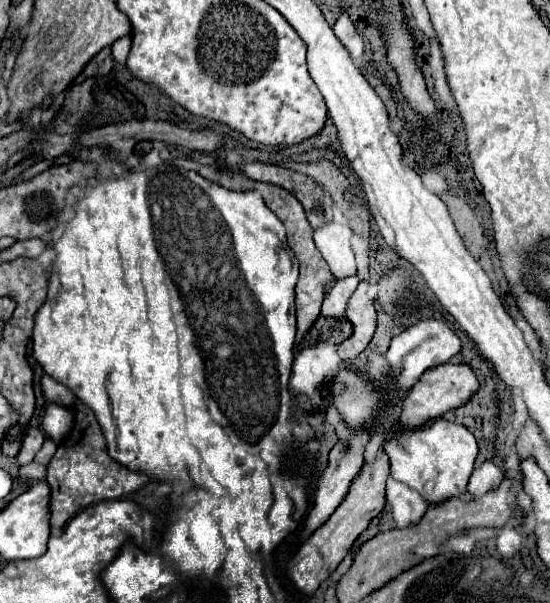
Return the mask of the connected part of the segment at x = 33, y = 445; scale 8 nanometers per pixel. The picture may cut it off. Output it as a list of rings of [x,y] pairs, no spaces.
[[[29,429],[29,431],[25,433],[25,437],[23,437],[23,447],[21,447],[19,455],[17,455],[17,461],[19,461],[21,465],[29,465],[29,463],[33,461],[35,453],[41,449],[43,439],[45,439],[45,435],[43,435],[41,431]]]

